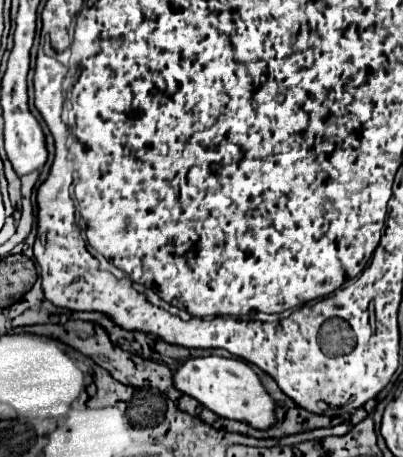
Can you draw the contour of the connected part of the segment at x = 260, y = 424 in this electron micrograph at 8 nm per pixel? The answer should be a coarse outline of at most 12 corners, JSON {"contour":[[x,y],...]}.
{"contour":[[234,357],[188,359],[174,387],[224,419],[270,429],[276,403]]}

